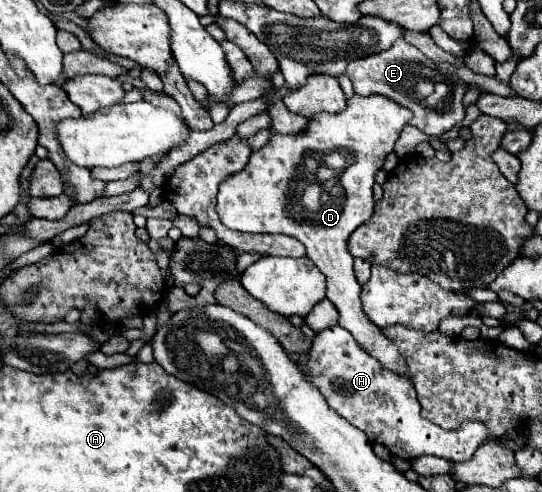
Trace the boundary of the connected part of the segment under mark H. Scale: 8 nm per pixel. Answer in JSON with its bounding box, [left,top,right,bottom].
[306,325,490,463]

